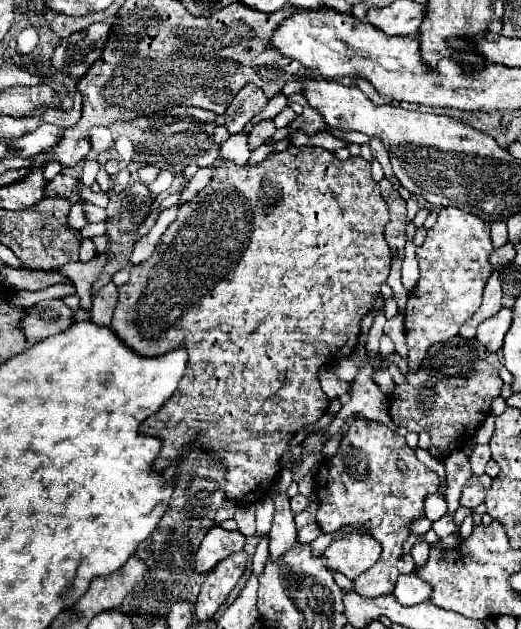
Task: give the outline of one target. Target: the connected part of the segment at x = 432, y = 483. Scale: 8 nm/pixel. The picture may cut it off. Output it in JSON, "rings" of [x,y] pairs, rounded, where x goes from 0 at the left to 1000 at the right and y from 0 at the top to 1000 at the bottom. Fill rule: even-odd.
{"rings":[[[683,665],[649,719],[610,744],[603,769],[603,785],[614,798],[607,830],[618,846],[637,849],[664,833],[699,836],[733,868],[726,893],[679,922],[679,938],[706,951],[749,944],[764,919],[760,893],[772,884],[772,862],[783,855],[783,833],[814,820],[814,792],[845,776],[841,754],[818,744],[779,706],[779,696],[756,690],[741,674]],[[764,728],[779,734],[779,750],[764,747]]]}

